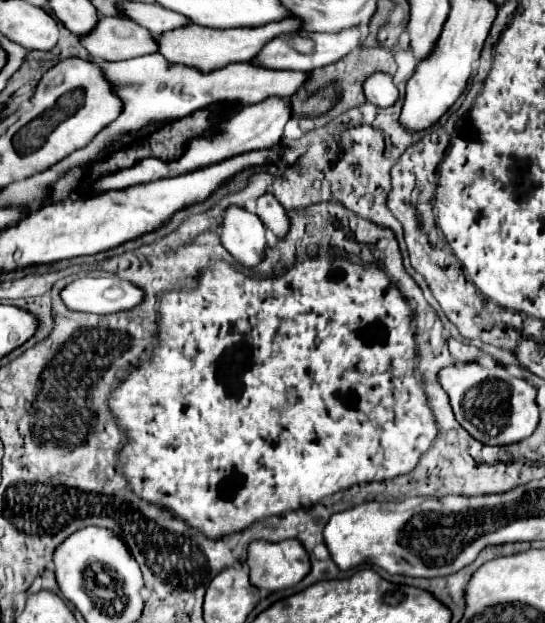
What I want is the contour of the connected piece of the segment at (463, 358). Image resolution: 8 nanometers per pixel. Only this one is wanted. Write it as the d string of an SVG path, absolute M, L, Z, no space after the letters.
M447 337L449 339L449 351L455 359L455 363L471 363L471 361L481 361L483 359L483 351L473 347L473 345L467 345L467 343L461 343L461 341L455 341L453 337Z

